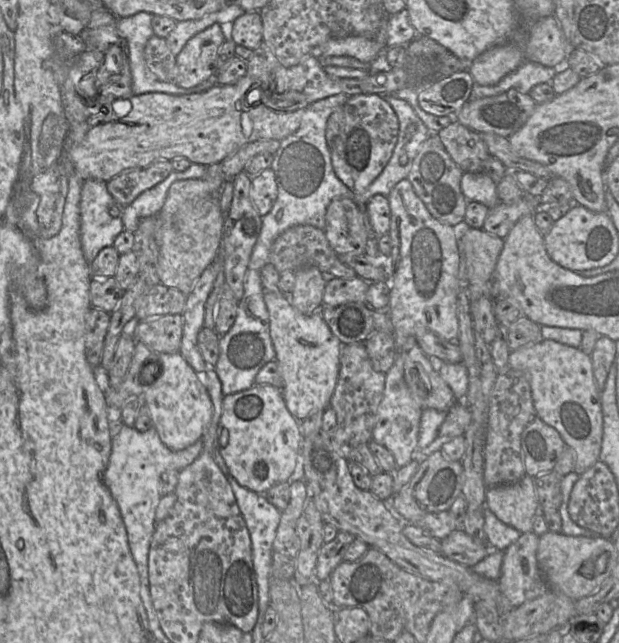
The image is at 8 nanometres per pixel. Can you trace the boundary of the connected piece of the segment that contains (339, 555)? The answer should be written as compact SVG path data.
M339 531L332 541L323 544L315 571L315 580L317 582L330 578L335 568L344 561L344 554L355 538L350 533Z

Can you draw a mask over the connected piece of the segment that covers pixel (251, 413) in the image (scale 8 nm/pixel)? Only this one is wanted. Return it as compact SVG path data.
M254 385L248 390L224 396L218 449L231 475L241 486L265 494L276 484L291 483L304 439L300 422L288 411L281 390L272 385Z

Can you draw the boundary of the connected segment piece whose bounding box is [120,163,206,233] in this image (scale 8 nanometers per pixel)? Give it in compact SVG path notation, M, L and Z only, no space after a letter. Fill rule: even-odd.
M192 163L184 171L172 171L163 181L142 192L133 202L122 208L120 218L124 230L134 233L140 222L156 216L165 203L170 186L179 180L200 179L206 173L206 166Z

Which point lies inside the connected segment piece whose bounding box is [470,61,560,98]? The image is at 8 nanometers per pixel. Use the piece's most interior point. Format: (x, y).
(524, 78)

